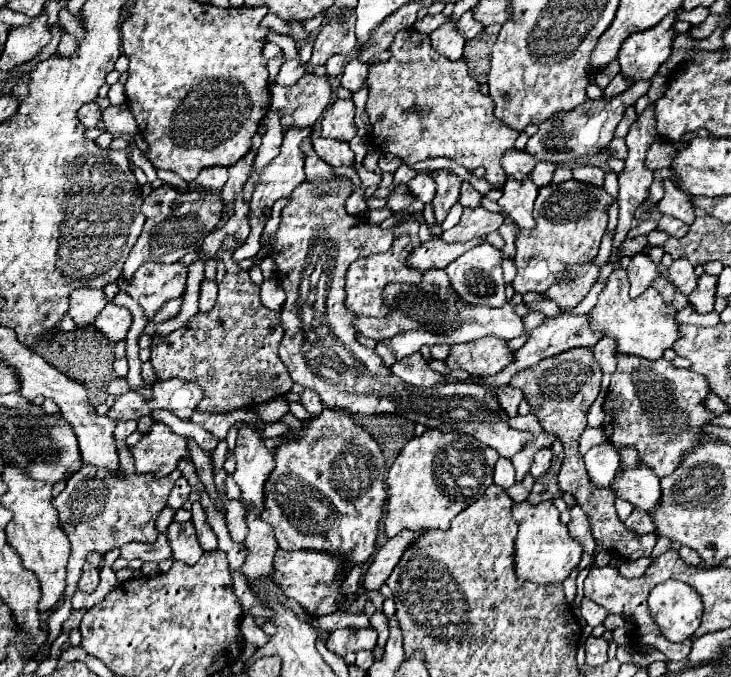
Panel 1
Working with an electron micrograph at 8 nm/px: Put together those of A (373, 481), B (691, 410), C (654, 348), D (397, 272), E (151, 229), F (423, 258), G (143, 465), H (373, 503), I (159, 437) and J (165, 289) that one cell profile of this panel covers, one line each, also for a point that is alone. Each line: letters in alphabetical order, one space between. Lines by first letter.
A H
B
C
D
E
F
G I
J

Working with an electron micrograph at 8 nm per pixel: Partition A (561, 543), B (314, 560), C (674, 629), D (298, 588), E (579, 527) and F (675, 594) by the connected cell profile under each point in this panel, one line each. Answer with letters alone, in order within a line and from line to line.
A
B D
C F
E

